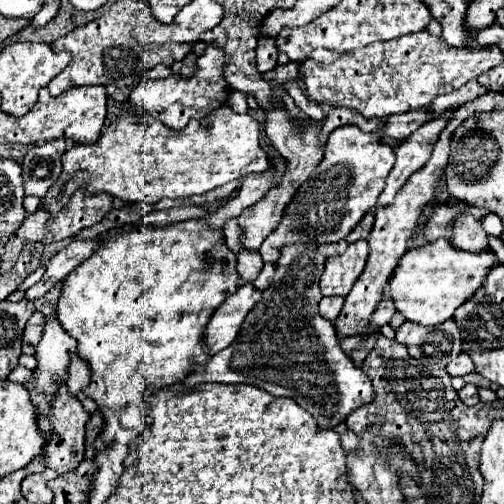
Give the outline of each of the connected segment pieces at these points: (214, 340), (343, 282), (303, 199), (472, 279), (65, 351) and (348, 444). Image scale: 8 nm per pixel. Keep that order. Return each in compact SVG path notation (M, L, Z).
M245 283L237 289L235 295L221 303L221 307L213 313L209 327L205 327L205 343L209 343L209 355L223 351L235 341L245 315L259 299L261 291L257 291L251 283Z
M357 241L347 247L343 255L329 257L325 263L325 271L321 275L321 293L325 297L329 295L341 295L345 297L361 271L367 263L367 241Z
M357 125L337 127L327 139L321 165L299 187L279 227L269 235L269 239L263 241L259 249L263 261L275 263L279 259L279 249L289 243L307 243L317 239L321 245L327 241L335 243L345 239L347 233L361 221L361 217L375 207L393 165L395 151L381 141L379 133L365 133Z
M445 239L427 243L417 249L409 249L397 263L389 279L389 297L393 299L395 311L399 311L407 321L419 325L439 325L453 317L453 311L473 297L473 291L481 287L485 275L497 263L493 251L483 251L479 255L455 249Z
M57 317L47 319L45 323L45 333L41 343L37 345L37 385L31 391L31 401L37 411L47 413L49 411L49 399L57 393L57 383L55 379L61 379L65 383L67 379L67 365L69 357L75 353L77 341L73 341L65 329L59 325Z
M345 423L337 425L337 427L335 427L335 431L339 433L339 437L341 437L341 445L343 445L343 449L345 449L345 451L357 451L357 447L359 447L357 435L355 435L351 429L347 429L347 425L345 425Z

